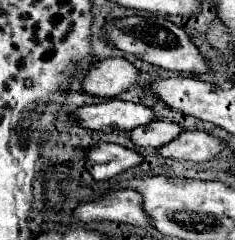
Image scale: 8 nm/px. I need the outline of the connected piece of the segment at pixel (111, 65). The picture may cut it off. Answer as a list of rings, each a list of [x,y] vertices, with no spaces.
[[[107,58],[89,70],[83,88],[95,96],[115,98],[139,84],[139,70],[125,58]]]

